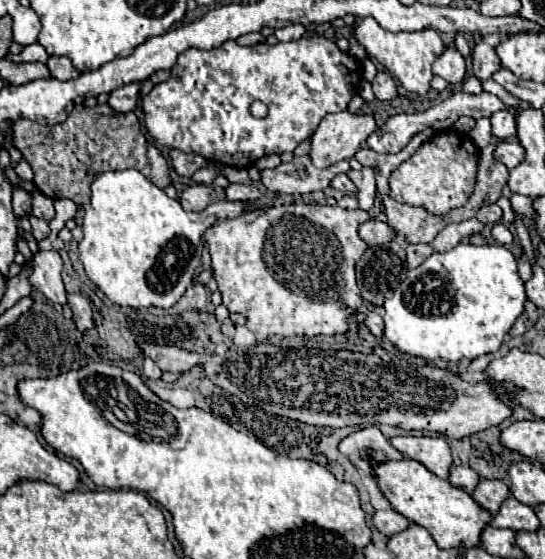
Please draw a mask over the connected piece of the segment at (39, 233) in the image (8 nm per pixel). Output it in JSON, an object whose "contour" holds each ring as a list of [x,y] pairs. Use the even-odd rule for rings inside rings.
{"contour":[[[29,216],[29,222],[31,222],[31,226],[33,226],[33,236],[35,236],[35,240],[43,240],[43,238],[49,236],[49,224],[47,224],[45,220],[35,218],[35,216]]]}

